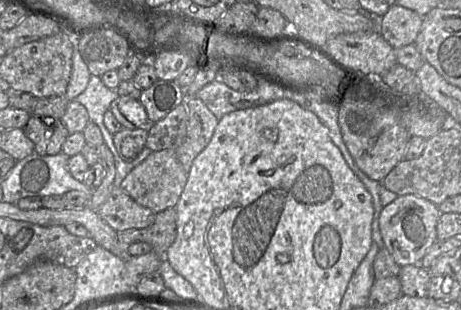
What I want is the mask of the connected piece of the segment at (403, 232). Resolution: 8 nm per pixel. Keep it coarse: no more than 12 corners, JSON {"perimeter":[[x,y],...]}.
{"perimeter":[[413,194],[379,215],[399,266],[420,264],[437,239],[441,212]]}

